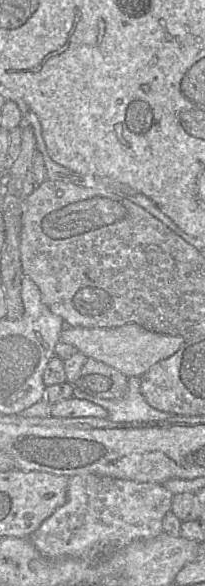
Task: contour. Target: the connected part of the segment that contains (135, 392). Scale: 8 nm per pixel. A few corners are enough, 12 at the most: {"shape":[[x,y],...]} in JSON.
{"shape":[[128,377],[119,400],[90,396],[73,397],[99,405],[117,423],[147,423],[175,415],[149,405],[140,377]]}

